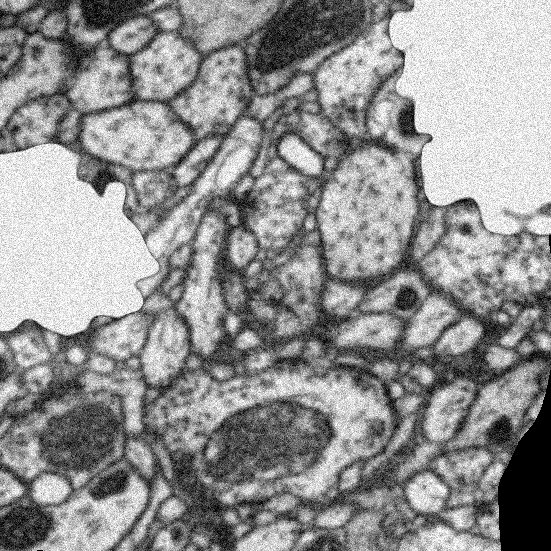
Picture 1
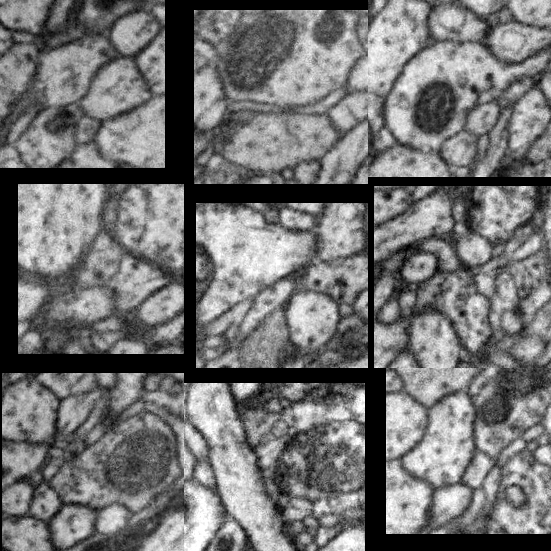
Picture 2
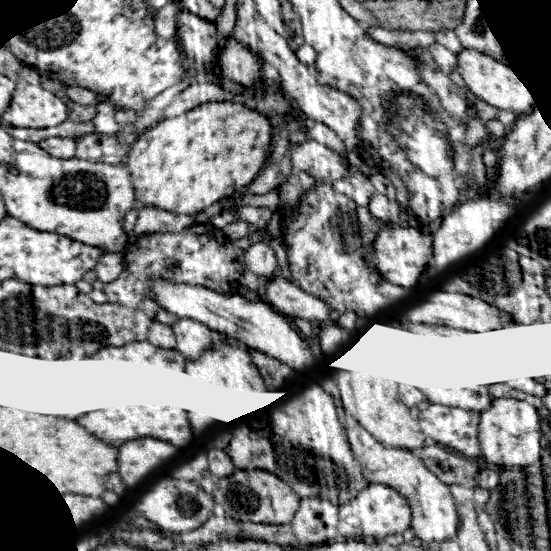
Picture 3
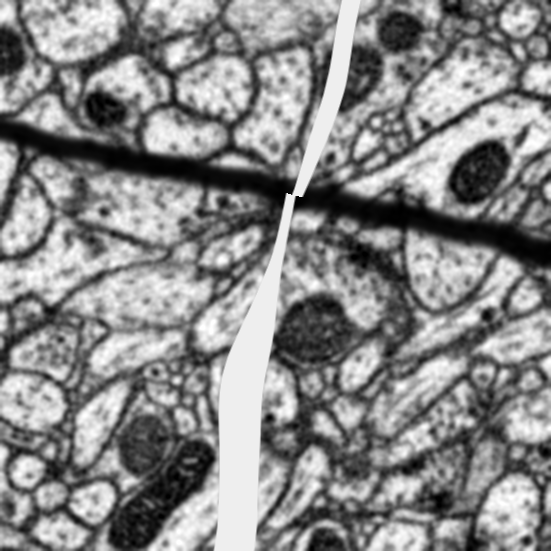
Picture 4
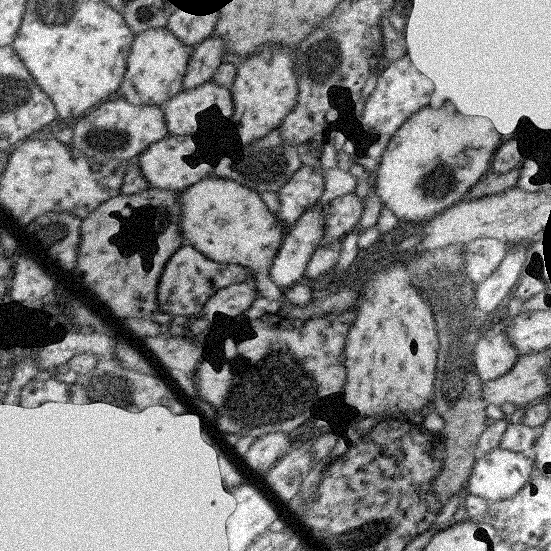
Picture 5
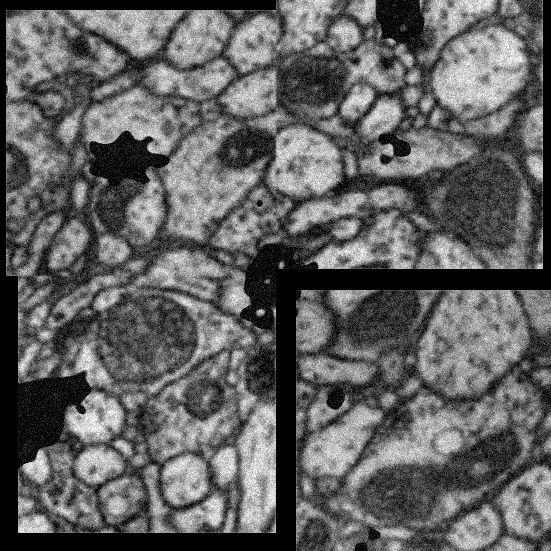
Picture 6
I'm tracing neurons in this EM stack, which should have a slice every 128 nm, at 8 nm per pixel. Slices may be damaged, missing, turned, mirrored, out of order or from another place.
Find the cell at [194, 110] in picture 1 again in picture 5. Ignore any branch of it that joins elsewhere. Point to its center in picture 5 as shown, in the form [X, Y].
[266, 90]

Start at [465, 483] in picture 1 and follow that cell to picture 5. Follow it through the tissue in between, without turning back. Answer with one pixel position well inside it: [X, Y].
[539, 514]

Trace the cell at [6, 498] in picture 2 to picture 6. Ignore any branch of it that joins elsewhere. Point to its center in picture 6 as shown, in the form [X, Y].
[98, 465]

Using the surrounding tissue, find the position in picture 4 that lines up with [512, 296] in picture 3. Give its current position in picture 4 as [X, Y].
[108, 450]

